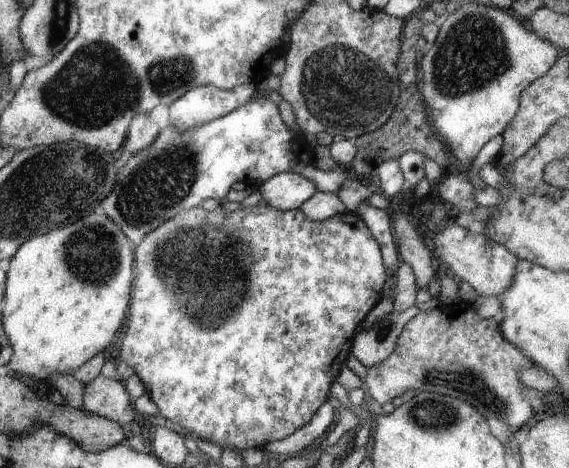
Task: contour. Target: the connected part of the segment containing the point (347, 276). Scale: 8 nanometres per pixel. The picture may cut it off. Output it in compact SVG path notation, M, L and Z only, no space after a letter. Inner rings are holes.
M267 204L254 207L241 207L233 212L224 210L222 206L212 212L202 207L187 209L172 219L165 221L155 230L152 230L138 244L135 249L135 262L139 262L139 270L135 270L135 298L131 298L130 300L131 314L128 314L127 326L124 328L125 332L123 332L123 336L121 336L120 358L133 368L135 374L142 380L147 394L151 397L151 400L155 402L157 408L159 408L159 416L161 416L161 418L171 420L171 422L179 424L179 426L186 428L190 432L195 432L195 434L203 437L202 440L215 443L222 448L231 445L241 452L246 448L253 447L263 449L264 446L271 441L281 440L311 422L318 408L330 397L329 388L336 384L335 380L341 368L346 365L347 358L349 358L352 352L353 336L355 336L357 328L359 328L365 320L369 311L379 302L381 291L383 290L383 286L385 286L385 278L387 278L387 274L385 273L387 270L383 265L383 259L381 257L381 248L377 241L375 241L369 228L364 224L364 220L356 212L345 212L322 221L312 221L305 216L305 213L301 209L280 211Z

